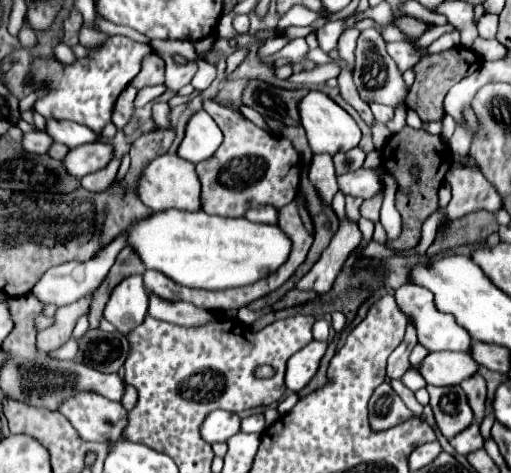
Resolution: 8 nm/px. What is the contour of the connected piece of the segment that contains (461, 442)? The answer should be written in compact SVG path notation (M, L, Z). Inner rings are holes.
M472 422L472 426L468 426L464 432L460 432L458 436L454 436L450 440L450 444L454 446L454 450L462 456L472 454L472 450L480 450L484 446L484 438L480 434L480 428L476 426L476 422Z

